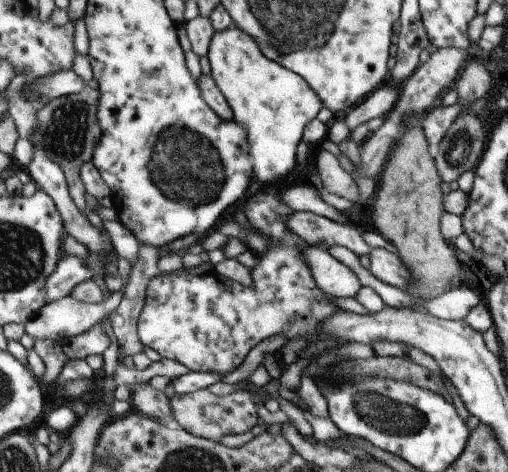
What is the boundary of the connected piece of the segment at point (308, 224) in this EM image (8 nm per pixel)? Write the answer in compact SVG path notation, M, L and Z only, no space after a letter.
M294 211L292 216L288 216L286 226L315 247L328 249L332 246L345 246L358 257L371 254L372 248L364 242L361 232L356 230L356 227L336 224L312 212Z

